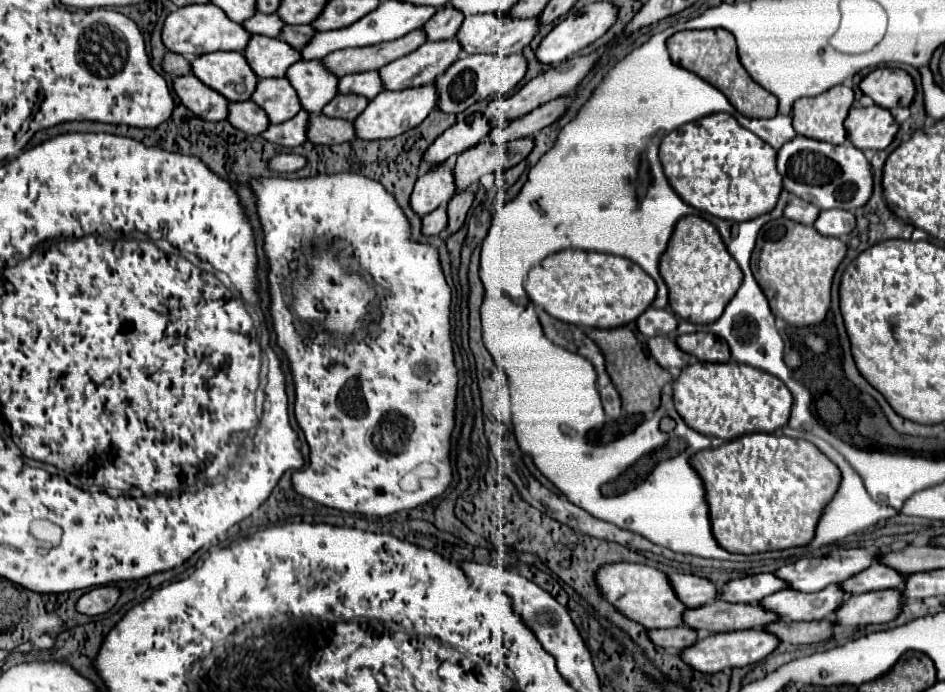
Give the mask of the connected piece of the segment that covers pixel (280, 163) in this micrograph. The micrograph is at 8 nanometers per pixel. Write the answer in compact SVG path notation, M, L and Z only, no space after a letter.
M280 153L270 161L270 167L280 171L280 173L292 173L302 169L302 165L306 163L306 157L296 155L296 153Z

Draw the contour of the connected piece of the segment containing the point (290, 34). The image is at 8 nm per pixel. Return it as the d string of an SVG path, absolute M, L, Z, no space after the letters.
M286 25L282 29L282 37L286 43L290 43L296 49L302 49L304 45L308 45L308 41L316 35L316 29L312 29L312 25Z

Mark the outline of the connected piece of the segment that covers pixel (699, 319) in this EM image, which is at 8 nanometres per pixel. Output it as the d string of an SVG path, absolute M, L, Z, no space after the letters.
M698 215L682 217L660 259L660 275L668 285L670 307L690 323L714 323L742 283L742 271L728 253L718 229Z

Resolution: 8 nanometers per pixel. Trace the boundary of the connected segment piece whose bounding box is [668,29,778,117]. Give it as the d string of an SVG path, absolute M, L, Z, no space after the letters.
M706 29L706 31L678 31L668 39L668 53L670 59L700 75L710 85L720 89L728 101L742 113L752 117L774 117L778 113L778 99L764 87L760 87L742 67L738 53L736 53L736 41L734 35L726 29Z

